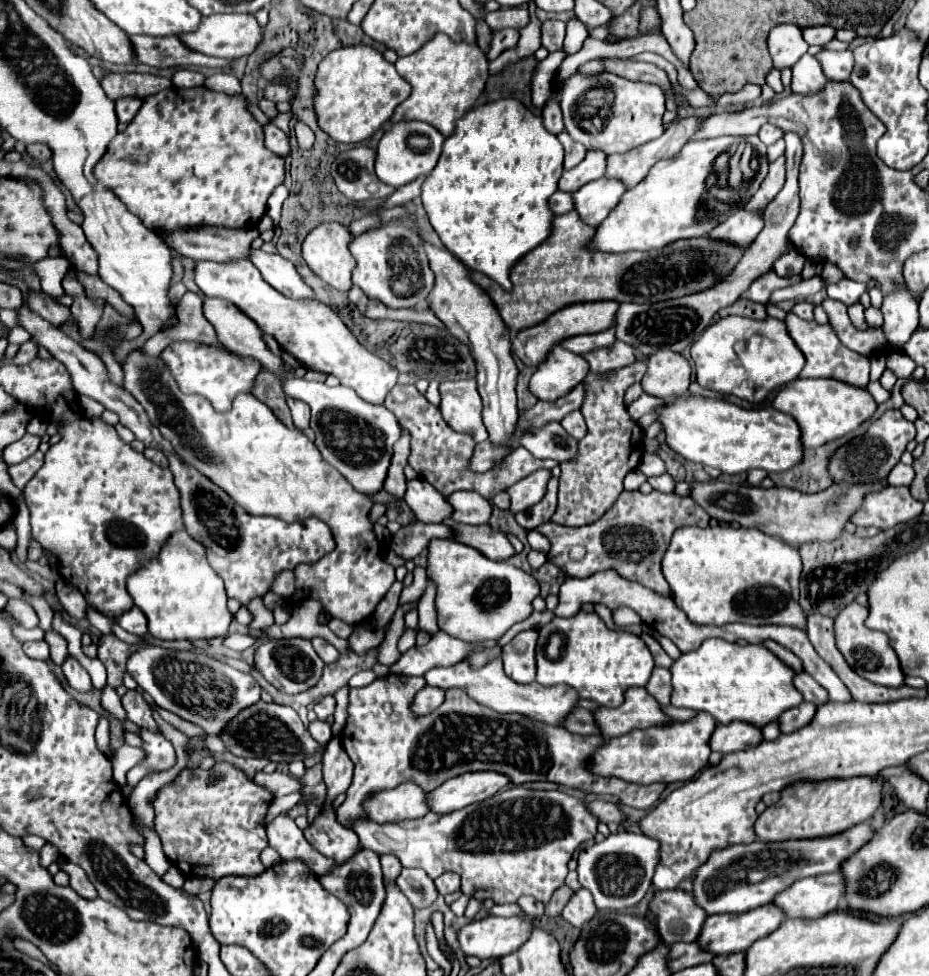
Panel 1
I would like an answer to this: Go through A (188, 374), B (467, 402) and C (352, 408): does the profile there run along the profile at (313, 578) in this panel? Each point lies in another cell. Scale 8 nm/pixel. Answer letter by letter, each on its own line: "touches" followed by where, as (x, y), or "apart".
A: touches (196, 394)
B: apart
C: touches (338, 471)

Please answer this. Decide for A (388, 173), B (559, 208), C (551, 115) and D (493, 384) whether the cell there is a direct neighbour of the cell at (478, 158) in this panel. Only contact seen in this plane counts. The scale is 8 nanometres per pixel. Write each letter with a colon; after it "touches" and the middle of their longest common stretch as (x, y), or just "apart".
A: touches (438, 159)
B: touches (548, 203)
C: touches (545, 127)
D: touches (455, 257)

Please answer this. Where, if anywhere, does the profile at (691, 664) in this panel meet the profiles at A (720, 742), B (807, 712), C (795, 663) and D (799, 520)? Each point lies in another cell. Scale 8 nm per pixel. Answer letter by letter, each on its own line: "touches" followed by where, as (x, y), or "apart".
A: touches (741, 721)
B: touches (789, 709)
C: touches (779, 658)
D: apart

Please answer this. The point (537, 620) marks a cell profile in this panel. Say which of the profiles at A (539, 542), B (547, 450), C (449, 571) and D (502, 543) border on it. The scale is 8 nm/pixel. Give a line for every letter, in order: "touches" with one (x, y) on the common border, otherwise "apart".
A: apart
B: apart
C: touches (513, 625)
D: apart

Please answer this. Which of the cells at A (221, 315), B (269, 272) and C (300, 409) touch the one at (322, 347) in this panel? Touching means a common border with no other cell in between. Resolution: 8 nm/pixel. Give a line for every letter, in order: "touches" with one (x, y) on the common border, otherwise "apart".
A: touches (239, 309)
B: touches (274, 287)
C: apart

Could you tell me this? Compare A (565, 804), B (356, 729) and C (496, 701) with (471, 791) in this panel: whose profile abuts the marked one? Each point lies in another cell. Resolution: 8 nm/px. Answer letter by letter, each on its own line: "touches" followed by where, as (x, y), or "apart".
A: touches (466, 805)
B: touches (469, 772)
C: apart

